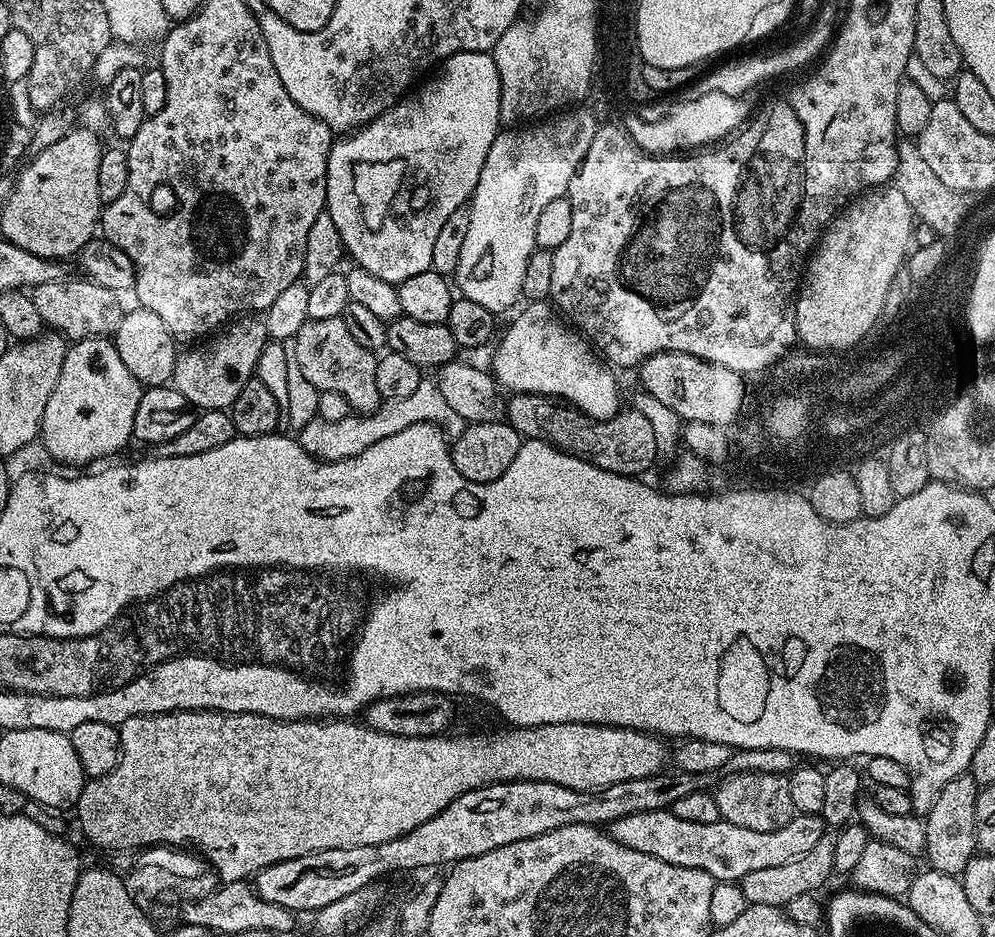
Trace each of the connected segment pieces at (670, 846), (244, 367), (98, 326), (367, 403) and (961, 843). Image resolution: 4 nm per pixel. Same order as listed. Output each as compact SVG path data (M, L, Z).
M659 808L642 814L626 814L626 818L618 818L610 826L612 839L638 854L650 854L662 862L670 862L674 866L706 870L717 882L739 882L746 874L754 870L763 870L769 866L782 866L786 862L794 862L794 858L802 858L802 854L810 854L814 846L826 835L826 820L823 815L801 816L799 814L786 826L778 830L746 830L746 826L734 826L729 820L718 822L685 822L670 810Z
M256 314L241 315L233 319L226 330L195 346L185 347L177 355L174 374L170 381L171 387L177 388L188 399L193 409L231 409L234 398L238 398L242 386L246 386L246 382L250 382L257 375L259 356L269 343L266 320Z
M87 278L80 280L51 280L31 289L30 295L38 314L42 314L45 325L60 333L69 341L85 340L91 336L111 337L124 317L125 309L120 308L117 289L98 286Z
M343 317L306 321L295 336L292 353L297 358L303 375L320 393L343 394L349 407L360 414L373 413L381 407L376 382L377 353L366 350L355 341Z
M971 774L955 776L942 786L934 806L926 813L924 825L926 826L926 846L924 847L924 856L929 860L931 871L941 872L959 877L966 870L966 862L970 862L972 857L977 855L976 847L976 794L978 785Z

